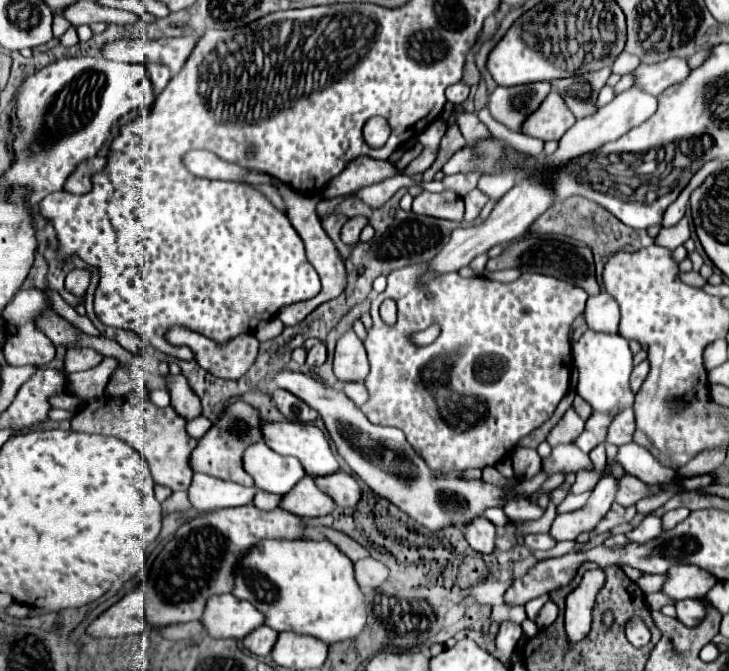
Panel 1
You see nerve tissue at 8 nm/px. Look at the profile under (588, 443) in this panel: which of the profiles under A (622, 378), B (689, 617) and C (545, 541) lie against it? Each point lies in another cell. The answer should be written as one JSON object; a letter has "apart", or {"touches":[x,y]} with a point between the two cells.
{"A":{"touches":[604,412]},"B":"apart","C":"apart"}

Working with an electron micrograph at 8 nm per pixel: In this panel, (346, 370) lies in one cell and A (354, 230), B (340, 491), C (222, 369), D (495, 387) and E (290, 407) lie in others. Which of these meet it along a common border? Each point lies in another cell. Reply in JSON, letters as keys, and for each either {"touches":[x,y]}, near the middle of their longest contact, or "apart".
{"A":"apart","B":"apart","C":"apart","D":{"touches":[368,361]},"E":"apart"}

